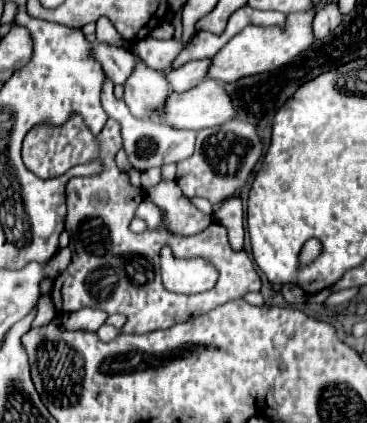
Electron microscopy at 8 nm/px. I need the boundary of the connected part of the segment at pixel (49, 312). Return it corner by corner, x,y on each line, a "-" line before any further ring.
43,295
43,297
39,299
39,305
37,305
37,315
35,315
35,319
33,319
33,327
45,325
45,323
51,321
55,315
57,315
57,311
55,311
55,307
53,307
51,297
49,297
49,295

